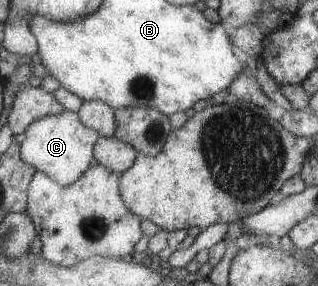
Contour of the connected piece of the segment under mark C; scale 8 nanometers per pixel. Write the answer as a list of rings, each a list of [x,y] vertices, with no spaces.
[[[63,110],[33,121],[25,130],[20,146],[20,157],[36,171],[49,175],[61,186],[71,185],[79,178],[91,162],[91,148],[99,135],[80,121],[77,113]]]

